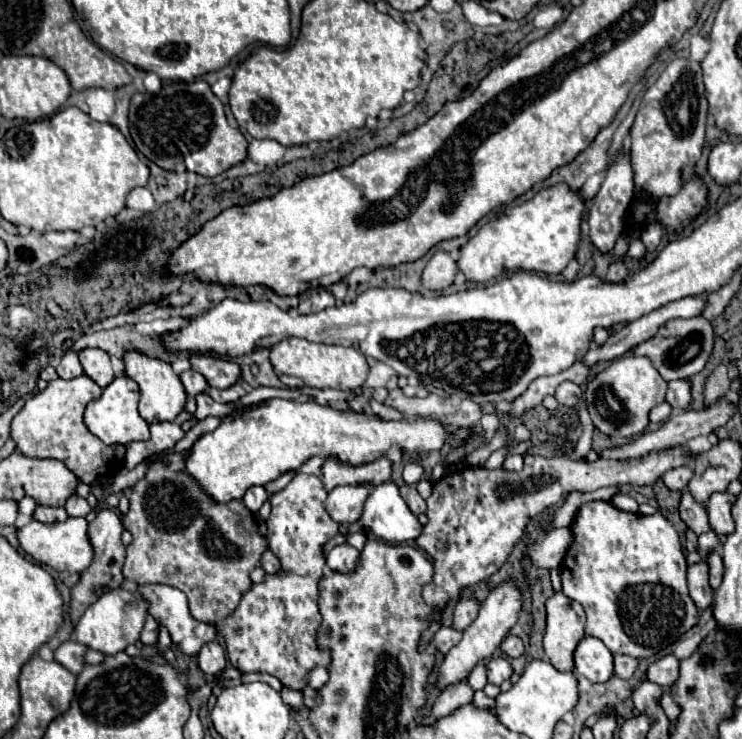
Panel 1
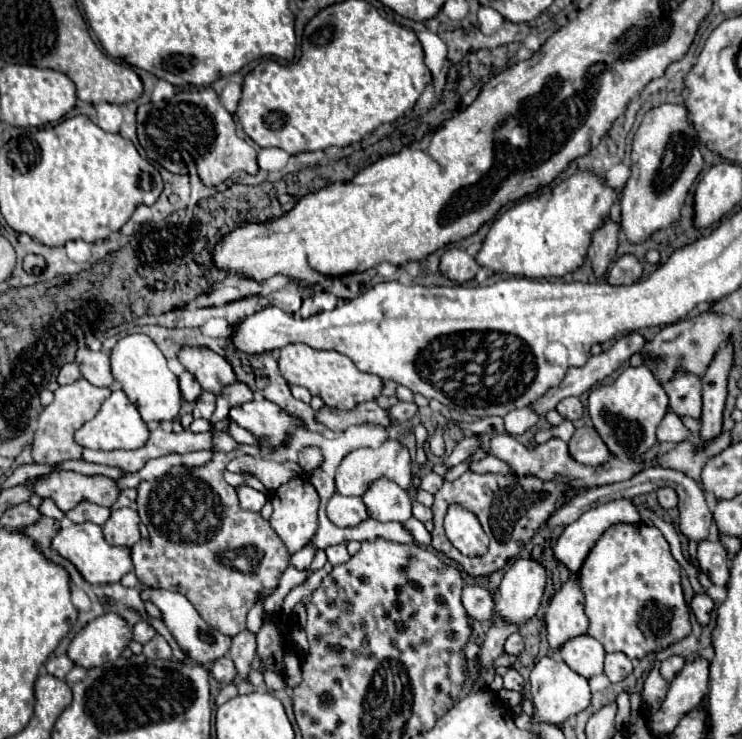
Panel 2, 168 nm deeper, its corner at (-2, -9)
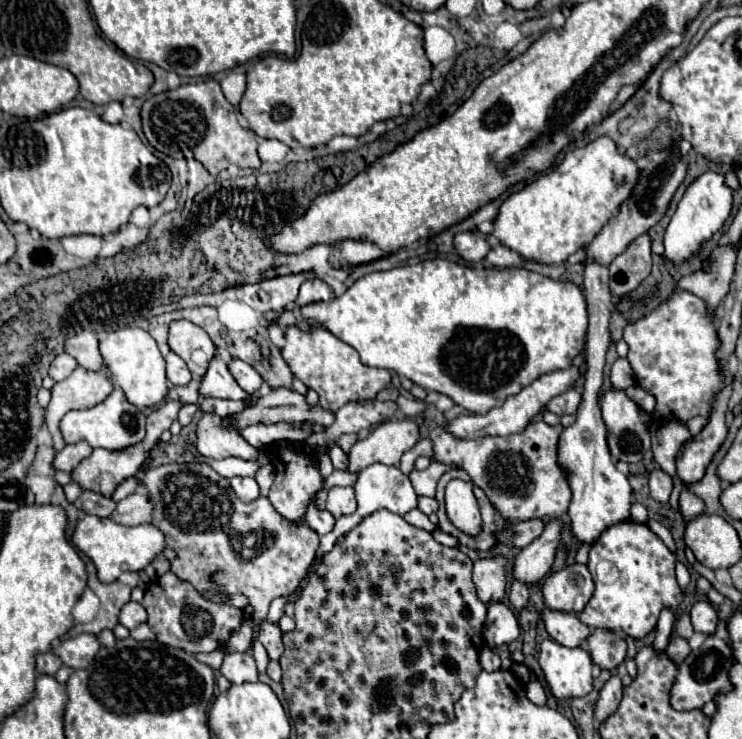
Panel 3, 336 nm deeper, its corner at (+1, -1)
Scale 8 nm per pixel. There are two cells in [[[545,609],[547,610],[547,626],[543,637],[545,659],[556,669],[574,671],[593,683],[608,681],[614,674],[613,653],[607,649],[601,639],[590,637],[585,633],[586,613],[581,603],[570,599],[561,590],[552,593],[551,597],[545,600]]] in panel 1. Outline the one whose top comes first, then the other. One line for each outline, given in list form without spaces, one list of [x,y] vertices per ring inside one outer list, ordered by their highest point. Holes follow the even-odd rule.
[[[558,591],[552,593],[551,597],[545,600],[546,629],[543,637],[544,655],[548,662],[551,662],[556,669],[561,671],[574,671],[573,653],[577,643],[585,636],[586,613],[581,603],[570,599],[565,593]]]
[[[587,634],[575,647],[573,664],[576,674],[587,677],[593,683],[604,683],[614,674],[613,653],[601,639]]]

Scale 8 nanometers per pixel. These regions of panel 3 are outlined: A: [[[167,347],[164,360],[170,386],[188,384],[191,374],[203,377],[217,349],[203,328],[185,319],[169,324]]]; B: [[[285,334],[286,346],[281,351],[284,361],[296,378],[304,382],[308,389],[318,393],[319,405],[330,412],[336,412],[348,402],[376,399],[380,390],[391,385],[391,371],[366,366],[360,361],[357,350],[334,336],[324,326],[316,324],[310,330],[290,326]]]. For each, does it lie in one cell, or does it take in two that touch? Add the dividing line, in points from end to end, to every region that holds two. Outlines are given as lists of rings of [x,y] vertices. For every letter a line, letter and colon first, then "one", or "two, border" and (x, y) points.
A: two, border (168, 350), (173, 351), (191, 373)
B: one

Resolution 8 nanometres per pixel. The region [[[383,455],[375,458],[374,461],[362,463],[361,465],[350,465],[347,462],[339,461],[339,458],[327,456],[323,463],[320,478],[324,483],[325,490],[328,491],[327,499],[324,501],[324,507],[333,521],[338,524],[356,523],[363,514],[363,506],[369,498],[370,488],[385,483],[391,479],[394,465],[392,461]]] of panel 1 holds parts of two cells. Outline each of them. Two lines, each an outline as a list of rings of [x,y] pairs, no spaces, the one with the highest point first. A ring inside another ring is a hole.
[[[383,455],[374,461],[362,463],[361,465],[350,465],[339,461],[339,458],[327,456],[323,463],[320,478],[324,483],[325,490],[331,491],[341,485],[368,485],[377,487],[391,479],[394,465],[392,461]]]
[[[341,485],[328,491],[324,507],[338,524],[356,523],[363,514],[363,506],[370,494],[368,485]]]

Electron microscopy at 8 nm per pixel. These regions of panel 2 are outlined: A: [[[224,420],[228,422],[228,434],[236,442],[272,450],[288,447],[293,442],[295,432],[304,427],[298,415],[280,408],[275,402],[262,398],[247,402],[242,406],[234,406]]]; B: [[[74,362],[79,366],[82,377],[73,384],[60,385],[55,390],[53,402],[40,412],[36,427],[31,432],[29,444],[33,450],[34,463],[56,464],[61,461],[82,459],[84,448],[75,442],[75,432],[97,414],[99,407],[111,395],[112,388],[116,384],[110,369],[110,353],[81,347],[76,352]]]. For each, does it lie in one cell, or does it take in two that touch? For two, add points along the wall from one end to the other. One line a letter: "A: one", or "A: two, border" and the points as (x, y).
A: two, border (228, 416), (244, 427), (256, 439), (258, 444)
B: two, border (81, 377), (84, 377), (94, 385), (111, 388)

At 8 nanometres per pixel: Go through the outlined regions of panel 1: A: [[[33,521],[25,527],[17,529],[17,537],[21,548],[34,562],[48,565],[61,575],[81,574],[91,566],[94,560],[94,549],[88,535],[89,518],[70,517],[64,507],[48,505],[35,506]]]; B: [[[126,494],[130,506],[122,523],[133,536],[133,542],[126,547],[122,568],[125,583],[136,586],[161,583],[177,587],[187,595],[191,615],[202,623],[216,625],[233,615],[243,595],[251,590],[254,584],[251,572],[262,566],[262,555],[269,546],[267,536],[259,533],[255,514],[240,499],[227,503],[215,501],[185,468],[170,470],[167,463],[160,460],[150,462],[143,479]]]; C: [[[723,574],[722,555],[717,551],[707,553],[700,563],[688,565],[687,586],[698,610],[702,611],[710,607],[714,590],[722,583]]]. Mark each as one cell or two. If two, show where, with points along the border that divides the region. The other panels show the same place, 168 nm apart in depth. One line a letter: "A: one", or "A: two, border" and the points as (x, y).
A: two, border (69, 515), (64, 521), (41, 522), (36, 519), (33, 520)
B: one
C: two, border (704, 560), (708, 569), (708, 582), (714, 589)

